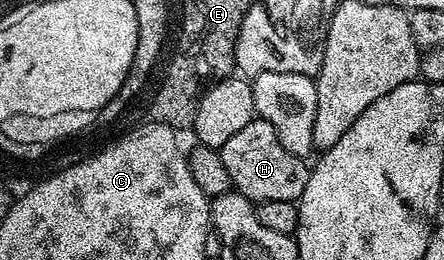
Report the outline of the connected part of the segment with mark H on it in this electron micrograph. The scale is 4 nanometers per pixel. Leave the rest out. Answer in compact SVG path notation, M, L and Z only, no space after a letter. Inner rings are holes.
M258 118L251 120L249 126L244 126L242 130L237 130L237 134L233 134L233 138L229 138L229 142L222 144L217 151L229 172L232 189L255 204L298 202L311 177L308 161L289 154L289 150L281 146L277 130L273 130L269 122Z

